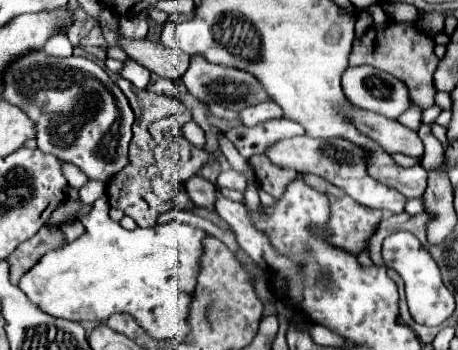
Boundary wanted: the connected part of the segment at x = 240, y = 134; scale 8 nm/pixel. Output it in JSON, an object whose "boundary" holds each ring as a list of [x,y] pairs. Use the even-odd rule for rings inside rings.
{"boundary":[[[280,119],[280,121],[266,121],[264,125],[256,127],[234,127],[226,133],[226,137],[234,143],[234,147],[240,151],[242,157],[250,157],[256,153],[264,153],[268,147],[272,147],[280,139],[304,135],[304,127],[292,119]]]}

